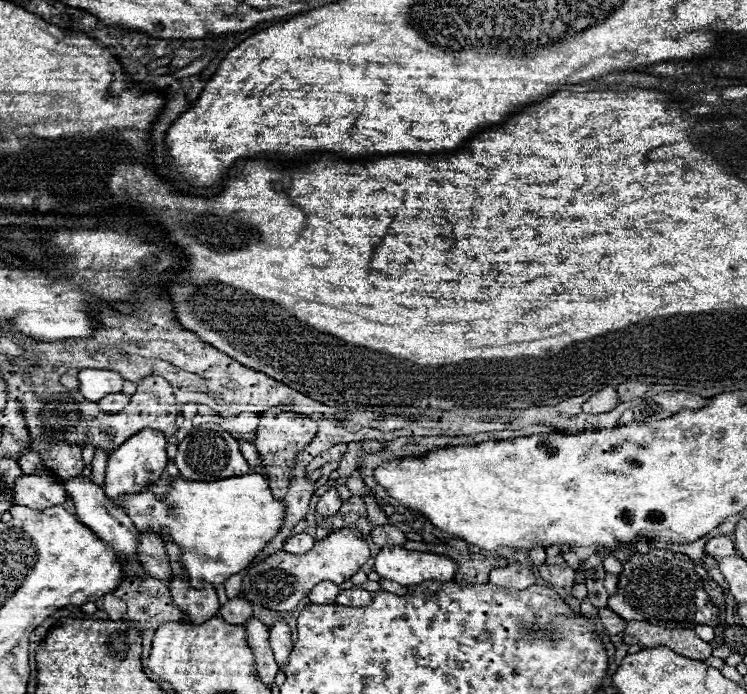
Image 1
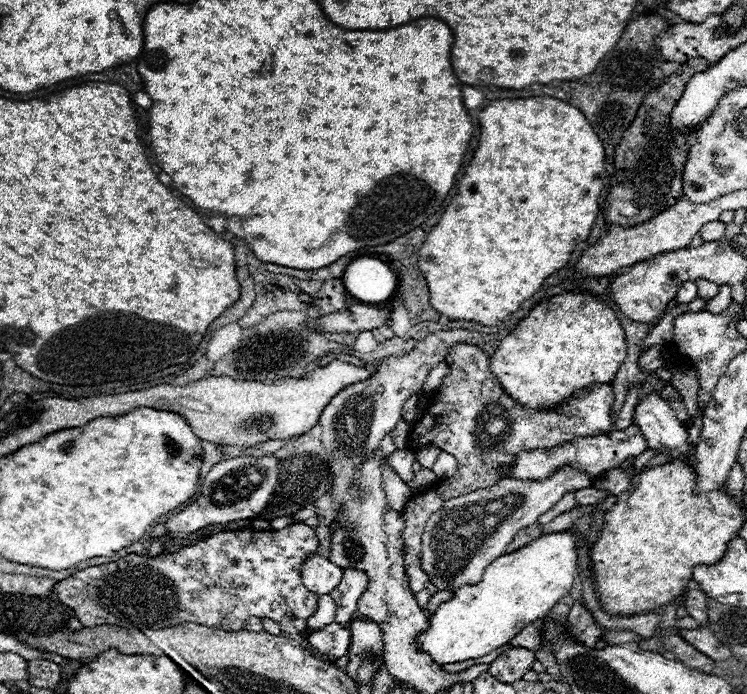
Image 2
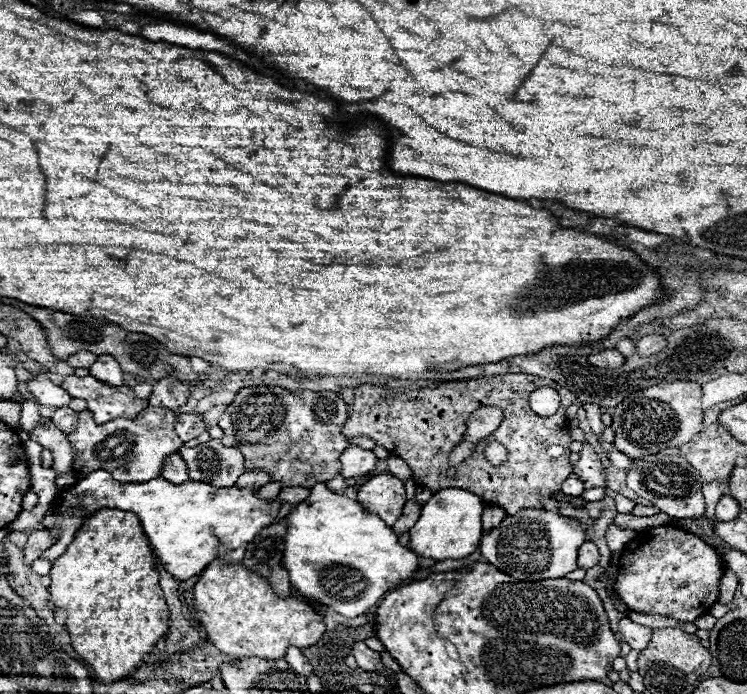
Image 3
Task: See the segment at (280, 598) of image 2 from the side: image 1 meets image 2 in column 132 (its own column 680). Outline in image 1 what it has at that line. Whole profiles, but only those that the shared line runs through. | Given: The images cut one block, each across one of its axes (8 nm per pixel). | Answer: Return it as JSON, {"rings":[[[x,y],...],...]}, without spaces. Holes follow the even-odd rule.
{"rings":[[[650,548],[648,554],[634,554],[626,560],[618,578],[618,590],[610,596],[608,608],[624,620],[646,620],[664,628],[696,628],[716,626],[718,608],[702,586],[702,578],[694,570],[694,562],[684,554]]]}

